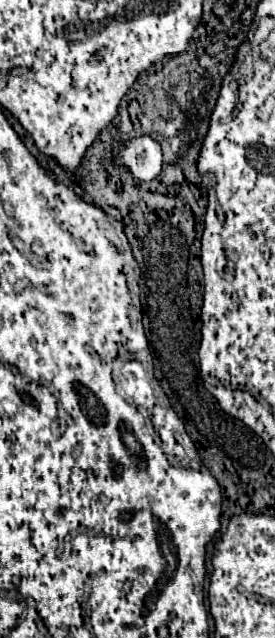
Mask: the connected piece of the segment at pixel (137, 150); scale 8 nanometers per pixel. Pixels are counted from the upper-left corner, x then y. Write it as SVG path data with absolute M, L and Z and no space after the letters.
M148 135L134 138L128 146L114 152L114 166L126 166L132 176L141 181L152 181L160 174L163 165L162 148Z

